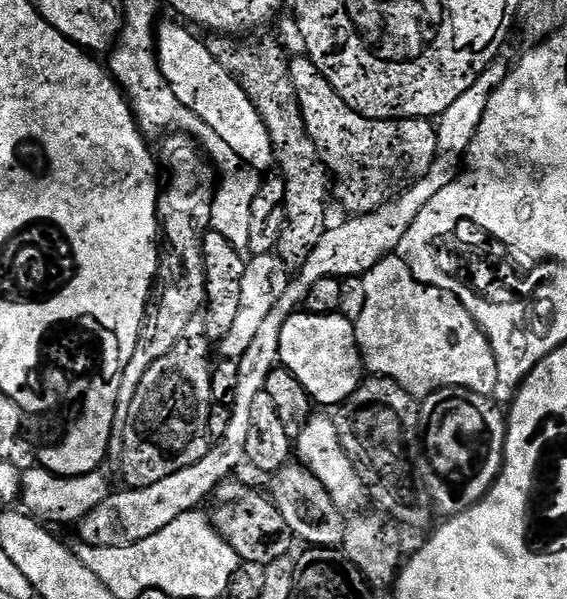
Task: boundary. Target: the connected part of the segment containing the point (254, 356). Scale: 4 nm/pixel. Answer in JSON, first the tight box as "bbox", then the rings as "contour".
{"bbox":[78,58,509,548],"contour":[[[497,58],[486,71],[482,73],[466,90],[466,94],[458,94],[458,99],[452,105],[446,106],[444,113],[435,121],[436,153],[430,170],[420,180],[413,180],[395,198],[388,200],[378,210],[370,214],[352,216],[345,224],[329,227],[322,234],[322,242],[314,246],[314,254],[306,258],[306,262],[291,277],[286,292],[278,299],[274,308],[267,315],[258,334],[251,340],[246,352],[239,358],[238,395],[230,405],[232,417],[230,427],[220,440],[209,447],[206,458],[194,462],[194,466],[186,466],[158,482],[145,488],[125,487],[124,492],[113,491],[106,502],[96,506],[78,525],[80,540],[95,548],[110,546],[130,546],[142,542],[142,538],[150,538],[150,534],[158,534],[165,526],[170,526],[174,518],[187,512],[197,511],[200,503],[246,460],[246,437],[250,434],[250,409],[254,407],[254,398],[264,392],[266,378],[270,378],[272,369],[280,364],[280,335],[282,326],[291,316],[295,316],[303,305],[306,294],[310,294],[310,286],[314,282],[322,282],[322,278],[347,278],[358,276],[363,278],[378,262],[393,255],[400,241],[406,235],[406,230],[414,226],[414,218],[422,214],[422,206],[439,194],[445,186],[450,186],[460,174],[464,156],[470,150],[470,142],[474,142],[474,134],[478,134],[478,126],[482,124],[482,114],[486,114],[486,106],[490,102],[492,92],[508,77],[509,61]]]}

